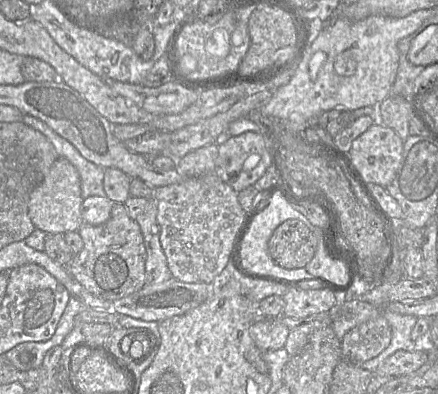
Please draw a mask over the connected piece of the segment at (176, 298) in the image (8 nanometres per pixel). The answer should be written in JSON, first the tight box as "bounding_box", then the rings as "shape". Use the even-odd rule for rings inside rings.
{"bounding_box":[72,277,214,322],"shape":[[[174,277],[154,285],[145,285],[141,290],[115,301],[105,301],[92,295],[74,279],[72,285],[73,297],[77,297],[85,307],[106,310],[130,316],[146,322],[162,322],[164,320],[183,315],[203,304],[214,293],[213,284],[184,283]]]}

